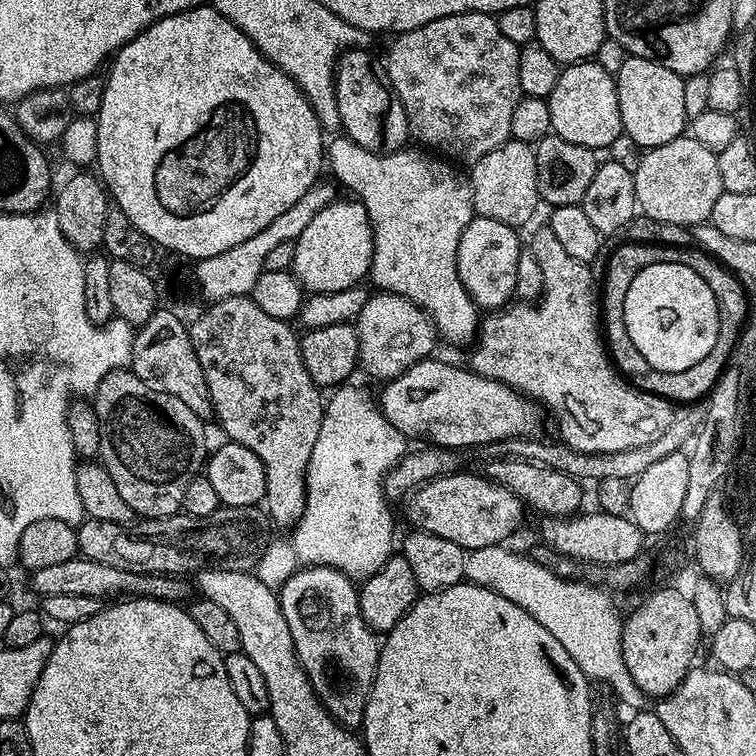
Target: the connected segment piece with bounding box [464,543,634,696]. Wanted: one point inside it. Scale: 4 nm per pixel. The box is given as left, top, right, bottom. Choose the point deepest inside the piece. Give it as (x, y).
(582, 618)

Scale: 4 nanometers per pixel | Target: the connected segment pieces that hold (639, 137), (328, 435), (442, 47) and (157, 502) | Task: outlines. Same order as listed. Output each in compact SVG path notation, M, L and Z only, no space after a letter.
M627 55L614 79L623 133L632 138L641 150L666 146L666 142L674 142L674 138L685 135L690 124L685 107L685 77L674 74L674 70L666 70L666 66L650 58Z
M352 382L337 387L327 397L321 430L313 453L310 454L305 512L290 532L294 554L301 565L333 568L346 574L354 582L369 580L375 572L382 570L382 566L394 552L392 518L388 514L390 504L384 494L384 476L406 455L409 448L409 437L390 426L373 397L371 400L362 389L355 388Z
M463 12L462 14L450 14L446 18L438 18L434 22L426 22L426 26L418 26L409 32L401 32L395 37L396 40L388 48L388 60L386 59L386 75L389 84L396 92L396 97L402 102L408 119L408 130L413 137L421 140L419 143L425 149L447 158L449 161L461 160L465 166L475 164L478 158L490 154L498 146L512 139L510 134L510 121L514 114L514 106L518 106L521 98L520 83L518 82L518 54L520 48L506 38L502 38L502 30L498 30L496 16L486 12Z
M127 367L115 368L97 386L94 393L94 407L100 431L99 463L110 474L122 502L130 506L137 517L161 520L167 516L177 515L184 507L186 486L196 476L201 475L206 464L208 444L204 441L205 421L190 406L185 406L174 394L166 394L154 385L138 378Z

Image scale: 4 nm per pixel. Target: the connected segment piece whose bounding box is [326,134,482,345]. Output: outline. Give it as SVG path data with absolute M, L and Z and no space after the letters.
M343 134L327 141L326 144L326 160L332 164L332 172L336 175L337 180L345 184L346 187L352 188L351 195L359 200L361 204L366 206L368 217L370 218L370 226L372 227L372 237L374 238L374 254L372 255L372 271L370 280L373 280L375 286L381 292L393 292L402 298L406 298L410 302L414 302L414 306L418 306L429 318L432 319L432 325L436 328L436 335L441 341L444 340L448 344L468 344L471 345L478 335L481 313L478 311L476 304L470 298L470 294L466 290L466 286L462 286L462 278L458 274L458 242L462 238L462 230L466 230L466 226L474 219L472 210L472 186L467 179L464 180L455 172L453 165L447 159L441 158L436 154L429 154L427 151L421 150L419 147L405 146L398 149L397 152L391 152L385 156L374 154L370 150L362 150L362 146L358 146L354 141L349 140Z

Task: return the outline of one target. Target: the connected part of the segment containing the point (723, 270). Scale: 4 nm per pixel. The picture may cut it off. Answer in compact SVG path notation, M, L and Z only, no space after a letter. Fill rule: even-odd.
M620 244L608 256L608 265L604 268L602 282L607 284L608 288L630 290L630 282L634 282L634 278L638 278L638 274L642 274L646 266L655 265L652 260L655 260L657 264L684 260L682 266L690 266L690 270L694 270L694 274L698 274L698 278L702 278L706 286L710 286L710 291L714 293L720 317L718 318L718 342L714 342L714 350L710 350L710 378L719 383L724 369L730 364L730 357L733 355L732 347L736 344L750 315L748 296L744 293L745 285L741 277L695 246L675 248L672 244Z

